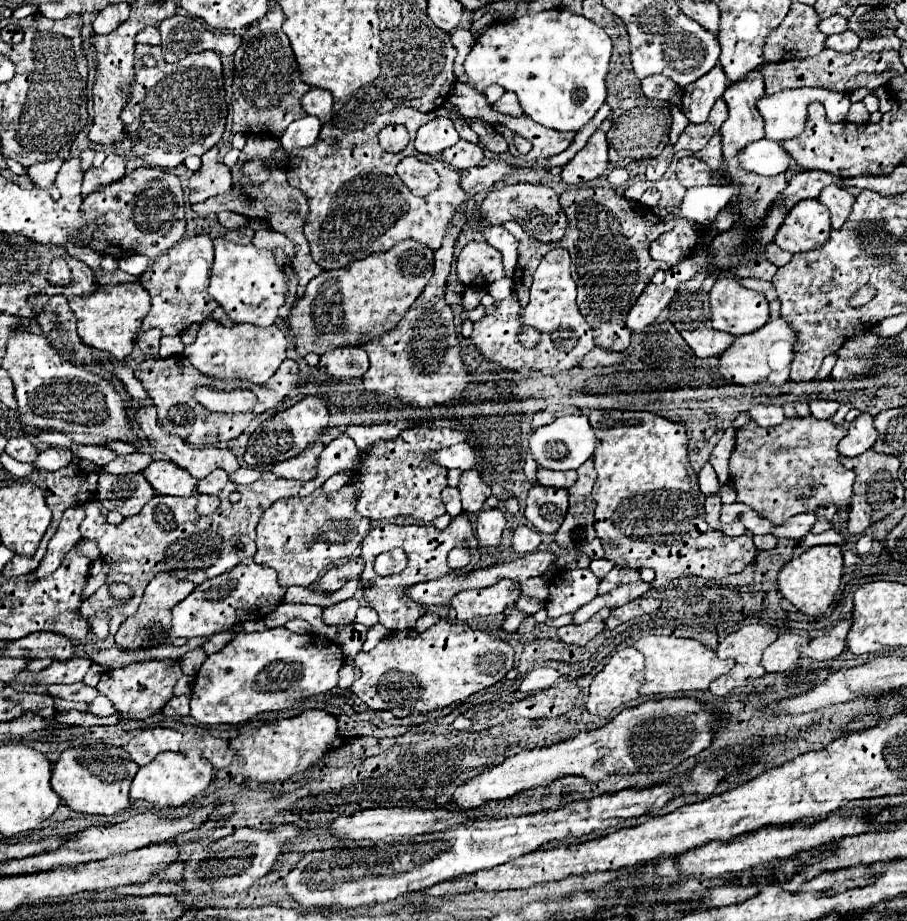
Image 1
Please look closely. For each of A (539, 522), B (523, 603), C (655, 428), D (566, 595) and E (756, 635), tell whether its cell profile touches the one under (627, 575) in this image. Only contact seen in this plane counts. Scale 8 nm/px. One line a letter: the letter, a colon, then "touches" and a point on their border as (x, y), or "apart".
A: apart
B: apart
C: touches (626, 566)
D: touches (597, 586)
E: apart

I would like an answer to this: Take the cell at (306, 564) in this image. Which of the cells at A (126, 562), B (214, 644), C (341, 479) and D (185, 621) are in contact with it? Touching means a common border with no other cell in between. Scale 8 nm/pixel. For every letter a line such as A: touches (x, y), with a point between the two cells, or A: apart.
A: touches (271, 505)
B: apart
C: touches (335, 490)
D: touches (274, 571)

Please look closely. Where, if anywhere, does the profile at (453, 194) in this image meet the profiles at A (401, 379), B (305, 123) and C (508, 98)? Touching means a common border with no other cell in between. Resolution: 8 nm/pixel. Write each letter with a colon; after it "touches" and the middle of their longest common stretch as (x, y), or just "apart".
A: touches (449, 222)
B: touches (310, 144)
C: apart

